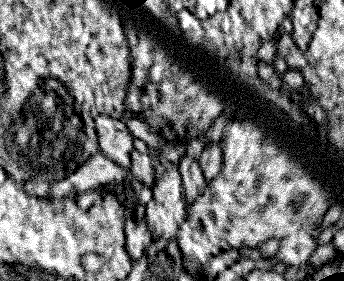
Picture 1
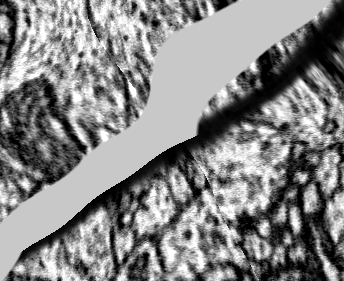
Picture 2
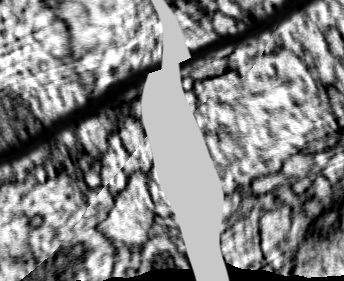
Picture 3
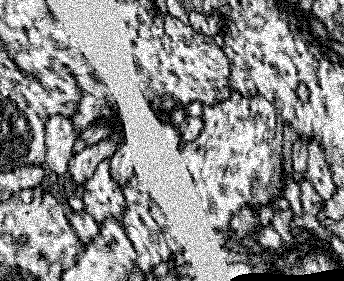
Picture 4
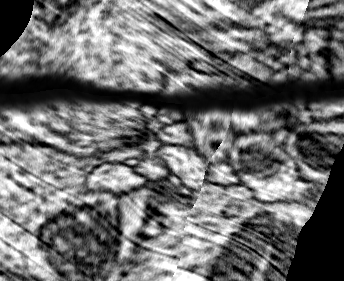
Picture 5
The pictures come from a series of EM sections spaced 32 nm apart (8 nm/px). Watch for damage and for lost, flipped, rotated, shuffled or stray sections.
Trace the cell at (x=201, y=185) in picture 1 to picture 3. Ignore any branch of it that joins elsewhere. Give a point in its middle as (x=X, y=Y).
(x=134, y=137)

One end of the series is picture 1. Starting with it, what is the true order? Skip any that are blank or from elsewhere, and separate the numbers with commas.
1, 5, 2, 4, 3

